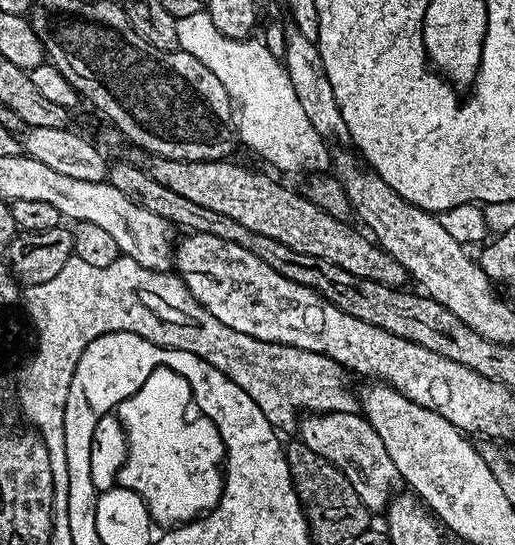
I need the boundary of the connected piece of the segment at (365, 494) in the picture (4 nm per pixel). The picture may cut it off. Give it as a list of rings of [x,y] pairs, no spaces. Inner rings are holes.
[[[358,412],[350,413],[313,413],[304,416],[304,421],[298,422],[298,440],[309,447],[309,451],[317,451],[321,459],[329,459],[353,483],[353,491],[361,499],[368,511],[386,510],[389,504],[391,484],[397,481],[393,467],[393,459],[389,459],[389,451],[385,451],[385,443],[381,443],[381,435],[373,431],[367,418]]]

